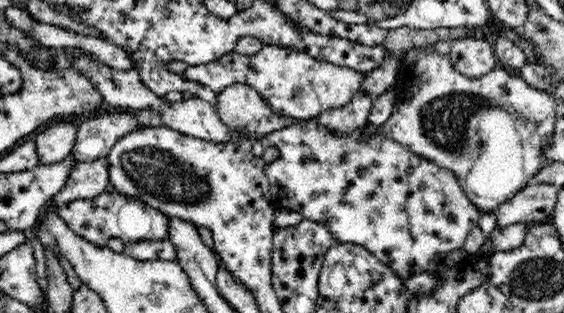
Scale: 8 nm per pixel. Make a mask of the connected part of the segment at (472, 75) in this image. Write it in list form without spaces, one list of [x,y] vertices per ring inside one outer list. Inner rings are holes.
[[[457,39],[451,43],[449,51],[449,65],[469,77],[469,79],[479,79],[493,69],[501,67],[493,49],[489,47],[487,41],[483,39]]]

